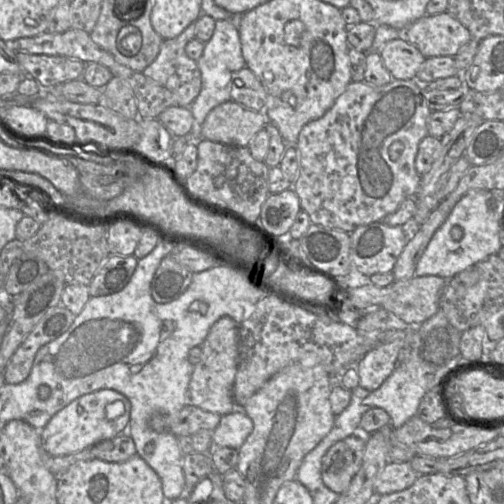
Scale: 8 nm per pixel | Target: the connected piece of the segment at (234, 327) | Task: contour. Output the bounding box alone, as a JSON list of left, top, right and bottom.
[188,316,239,416]

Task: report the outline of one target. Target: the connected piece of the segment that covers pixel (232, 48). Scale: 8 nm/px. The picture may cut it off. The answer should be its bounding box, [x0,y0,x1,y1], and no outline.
[189,20,246,141]

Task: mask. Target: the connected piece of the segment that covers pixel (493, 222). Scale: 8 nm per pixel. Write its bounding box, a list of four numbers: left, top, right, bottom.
[415,190,501,280]

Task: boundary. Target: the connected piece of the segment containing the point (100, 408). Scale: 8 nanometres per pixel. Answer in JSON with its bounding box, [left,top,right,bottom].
[40,389,130,456]

